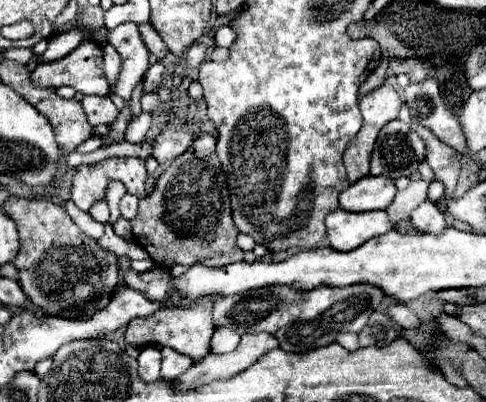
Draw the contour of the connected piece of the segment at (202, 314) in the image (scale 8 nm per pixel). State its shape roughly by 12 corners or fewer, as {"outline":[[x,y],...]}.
{"outline":[[213,303],[133,319],[125,341],[203,359]]}

